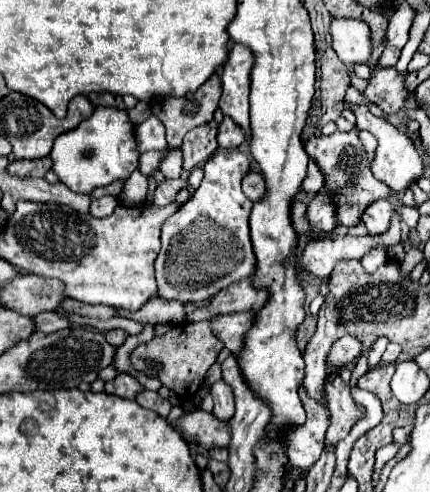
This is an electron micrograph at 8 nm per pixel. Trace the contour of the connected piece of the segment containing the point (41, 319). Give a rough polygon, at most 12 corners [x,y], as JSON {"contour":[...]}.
{"contour":[[52,313],[36,315],[38,331],[50,333],[70,327],[72,321]]}

